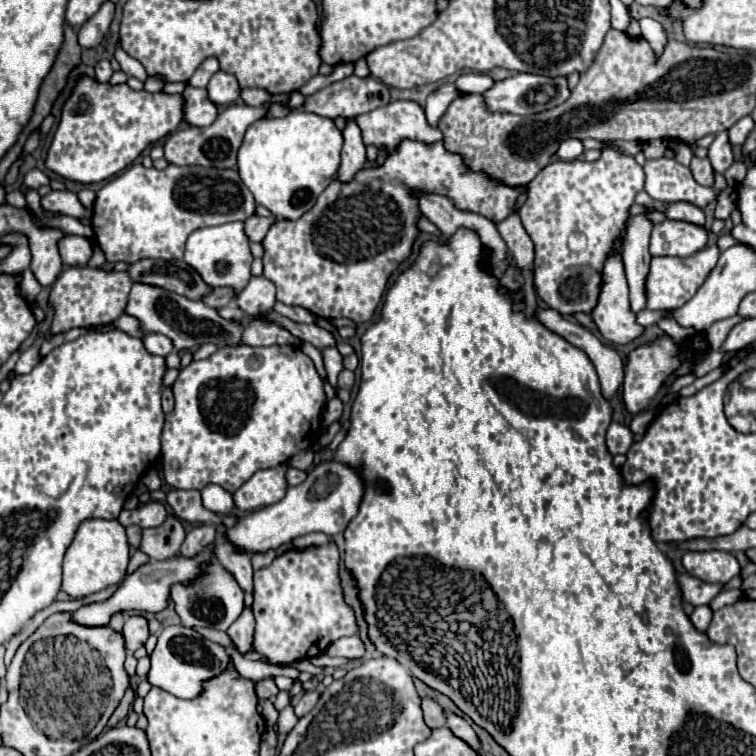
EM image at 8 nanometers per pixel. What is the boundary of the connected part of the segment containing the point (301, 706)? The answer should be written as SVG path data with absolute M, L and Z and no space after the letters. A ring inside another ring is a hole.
M306 691L306 693L298 699L298 703L294 705L294 713L296 713L298 717L304 717L306 713L310 713L310 711L314 709L314 705L318 703L318 699L320 699L320 695L318 695L316 691Z

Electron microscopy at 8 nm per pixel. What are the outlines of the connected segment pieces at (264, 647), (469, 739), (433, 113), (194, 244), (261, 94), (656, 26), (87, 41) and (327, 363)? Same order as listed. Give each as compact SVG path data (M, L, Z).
M334 541L312 549L290 549L276 557L268 567L254 571L254 603L252 611L256 617L256 629L252 637L252 651L262 655L270 665L286 665L300 659L322 655L330 643L340 637L358 633L354 609L344 601L340 585L340 551Z
M446 713L446 725L450 727L450 731L452 731L456 737L462 737L470 747L474 747L476 751L480 749L478 737L476 737L474 729L472 729L462 717L458 717L458 715L454 715L454 713Z
M448 83L448 85L440 87L438 91L434 91L434 93L426 99L426 109L424 109L424 113L426 113L426 121L428 121L430 127L438 127L438 123L440 123L442 115L446 113L448 105L450 105L456 97L458 97L456 87L454 87L452 83Z
M240 221L196 229L186 241L184 261L198 271L202 281L210 287L232 287L236 295L244 289L244 285L250 279L252 259L254 257L250 253L248 239L244 235L244 225Z
M260 87L242 89L242 95L240 95L240 97L242 97L244 103L250 105L250 107L258 107L258 105L264 105L264 103L268 103L268 101L284 101L284 99L288 99L286 93L282 93L282 95L272 95L272 93L268 93L268 91L260 89Z
M642 17L640 19L640 29L642 29L642 37L650 43L654 55L660 57L666 49L666 43L668 43L668 35L666 35L664 25L660 21L652 19L652 17Z
M106 1L98 13L94 17L90 17L80 29L78 29L78 43L82 47L96 47L102 37L106 35L108 27L110 27L110 21L114 17L114 3L112 1Z
M336 347L334 349L324 349L322 357L324 357L324 367L326 367L326 373L328 373L328 381L336 391L338 389L336 387L336 377L344 369L344 357L340 355L340 351Z

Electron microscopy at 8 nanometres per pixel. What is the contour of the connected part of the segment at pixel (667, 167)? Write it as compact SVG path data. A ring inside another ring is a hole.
M674 159L648 160L643 166L645 172L644 189L652 199L662 203L688 201L698 207L706 207L716 199L712 187L698 185L688 167Z

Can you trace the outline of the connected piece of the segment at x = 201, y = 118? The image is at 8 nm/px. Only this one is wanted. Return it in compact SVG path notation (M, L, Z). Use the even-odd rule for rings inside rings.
M188 85L184 91L184 99L186 99L186 109L184 109L186 123L190 123L194 127L208 127L216 121L218 109L210 101L206 89L198 89L198 87Z

